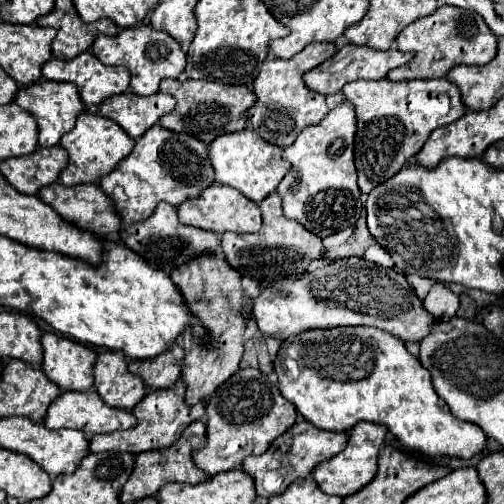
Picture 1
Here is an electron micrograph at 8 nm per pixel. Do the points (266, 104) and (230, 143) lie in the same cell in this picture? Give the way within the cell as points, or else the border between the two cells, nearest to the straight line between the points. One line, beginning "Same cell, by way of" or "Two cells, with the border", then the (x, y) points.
Two cells, with the border (248, 127), (255, 129), (255, 132), (265, 142), (279, 146), (282, 149)

